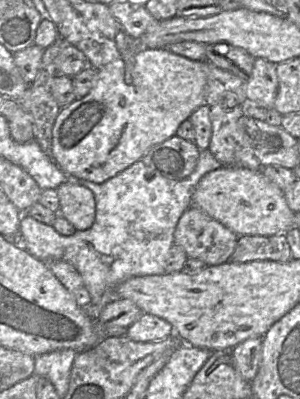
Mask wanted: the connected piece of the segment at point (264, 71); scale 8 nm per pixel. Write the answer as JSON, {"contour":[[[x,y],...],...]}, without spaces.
{"contour":[[[255,58],[250,78],[245,81],[249,103],[264,109],[273,108],[278,91],[277,64],[263,58]]]}

